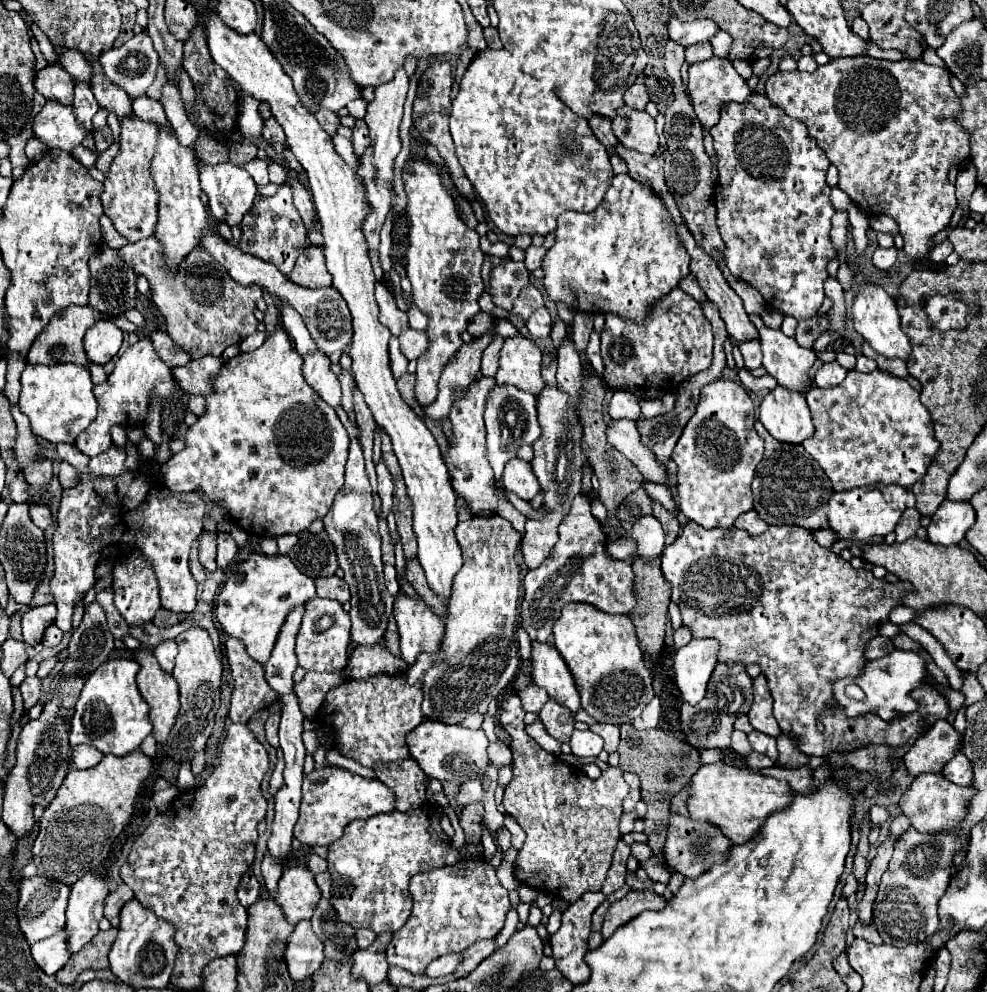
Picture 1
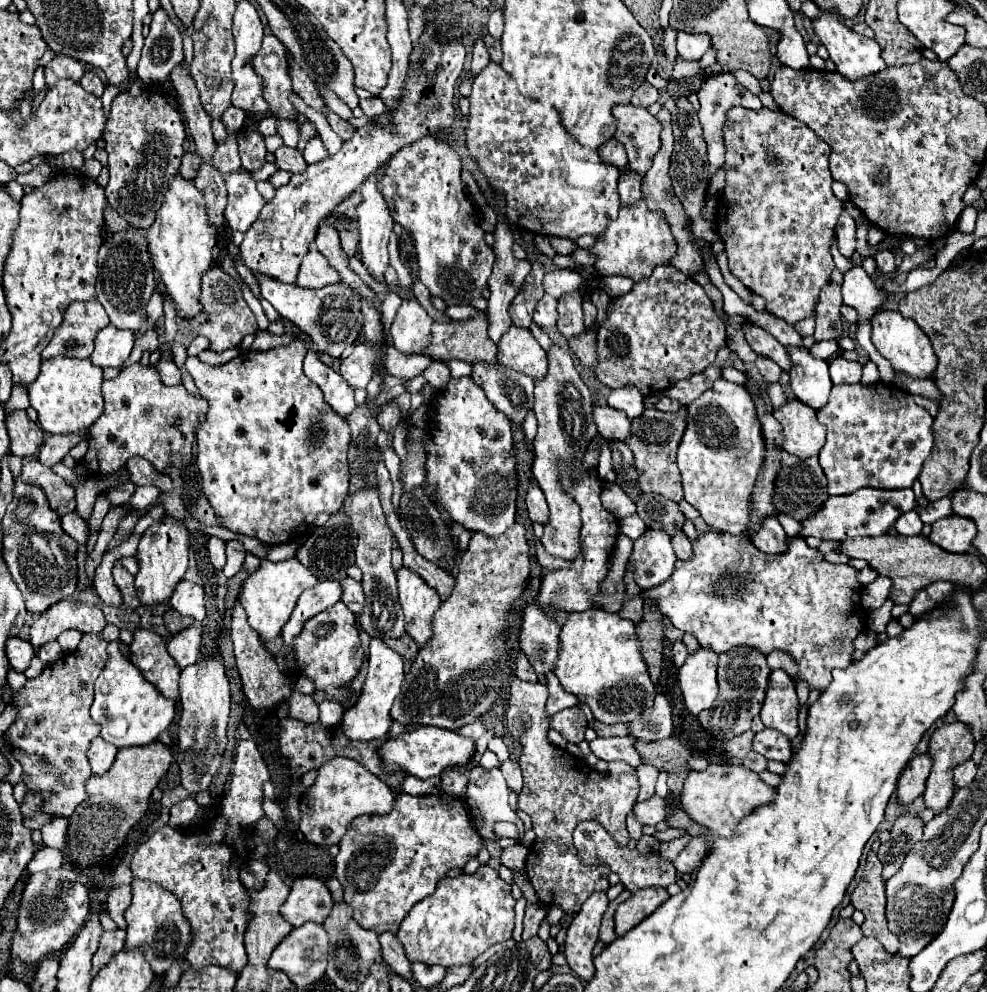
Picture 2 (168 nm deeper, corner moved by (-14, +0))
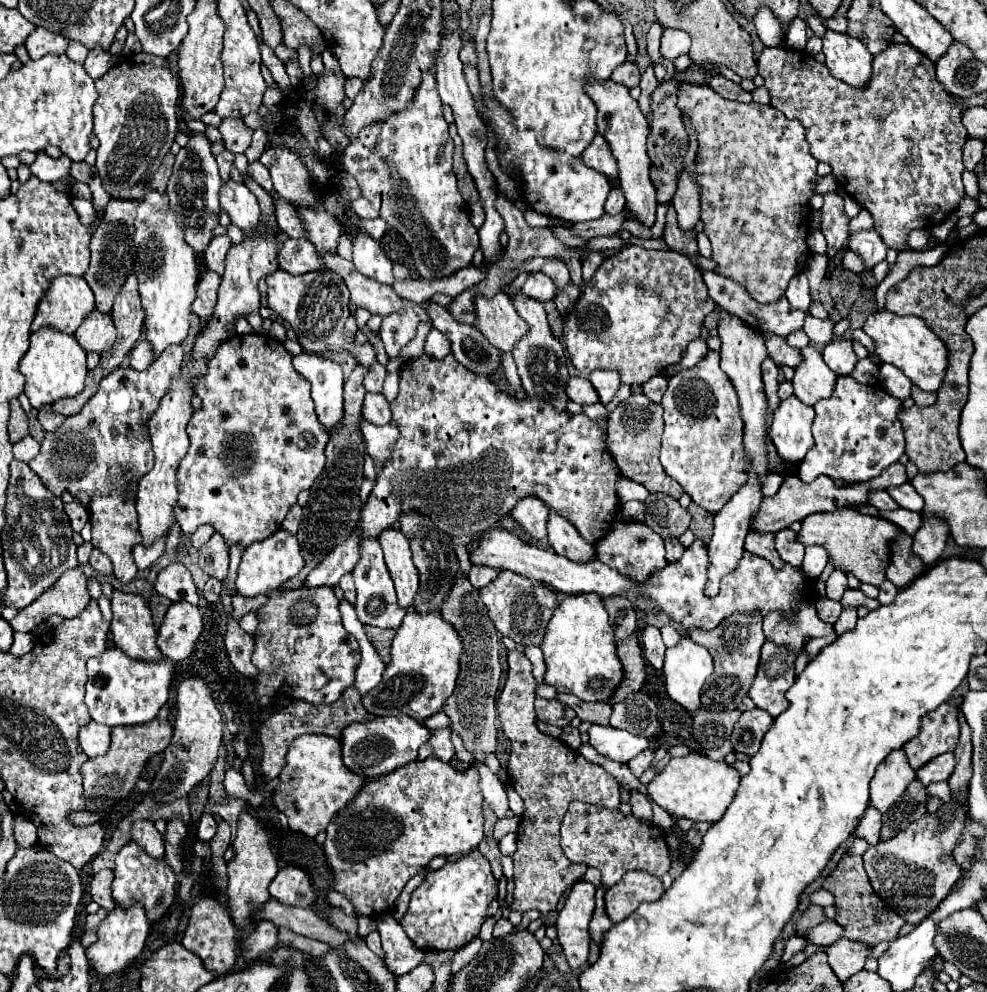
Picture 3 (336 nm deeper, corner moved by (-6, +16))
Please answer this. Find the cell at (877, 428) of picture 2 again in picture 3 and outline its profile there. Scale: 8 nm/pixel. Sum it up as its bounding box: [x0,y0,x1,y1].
[797,376,905,484]

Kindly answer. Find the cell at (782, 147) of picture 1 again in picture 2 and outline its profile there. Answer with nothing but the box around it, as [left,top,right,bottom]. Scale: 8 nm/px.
[715,106,843,324]

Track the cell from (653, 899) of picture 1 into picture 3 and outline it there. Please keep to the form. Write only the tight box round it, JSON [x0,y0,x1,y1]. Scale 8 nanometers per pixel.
[605,870,663,922]

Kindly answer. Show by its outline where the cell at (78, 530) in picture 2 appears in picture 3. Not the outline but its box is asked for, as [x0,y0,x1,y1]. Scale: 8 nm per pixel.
[65,500,89,532]

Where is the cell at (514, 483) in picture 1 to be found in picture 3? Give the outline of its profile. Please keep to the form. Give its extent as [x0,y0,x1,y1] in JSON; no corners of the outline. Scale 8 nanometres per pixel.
[511,496,547,540]

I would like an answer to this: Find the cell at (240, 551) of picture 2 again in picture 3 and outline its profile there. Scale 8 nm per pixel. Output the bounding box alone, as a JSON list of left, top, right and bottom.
[199,532,229,580]

